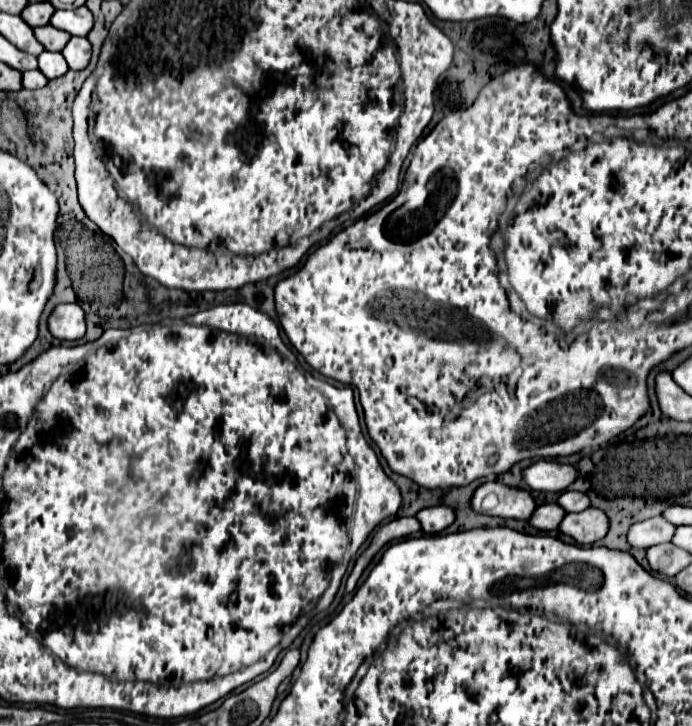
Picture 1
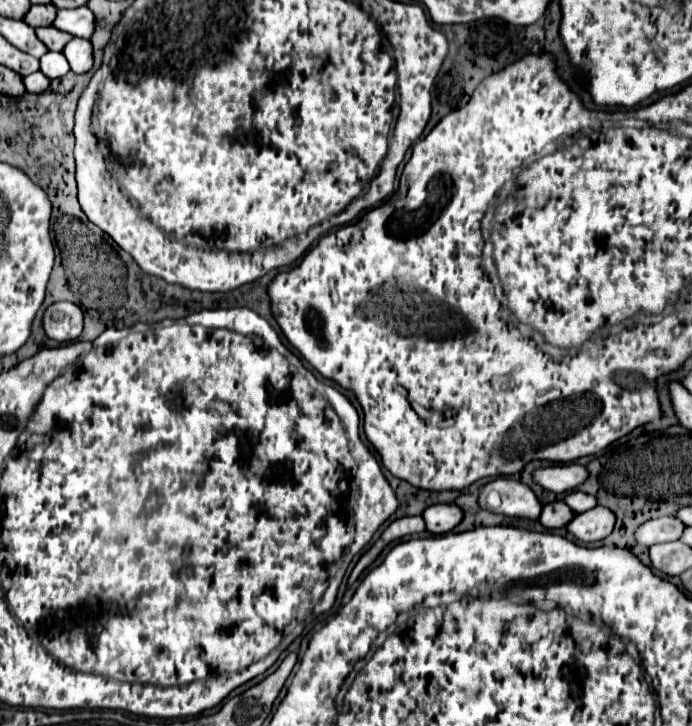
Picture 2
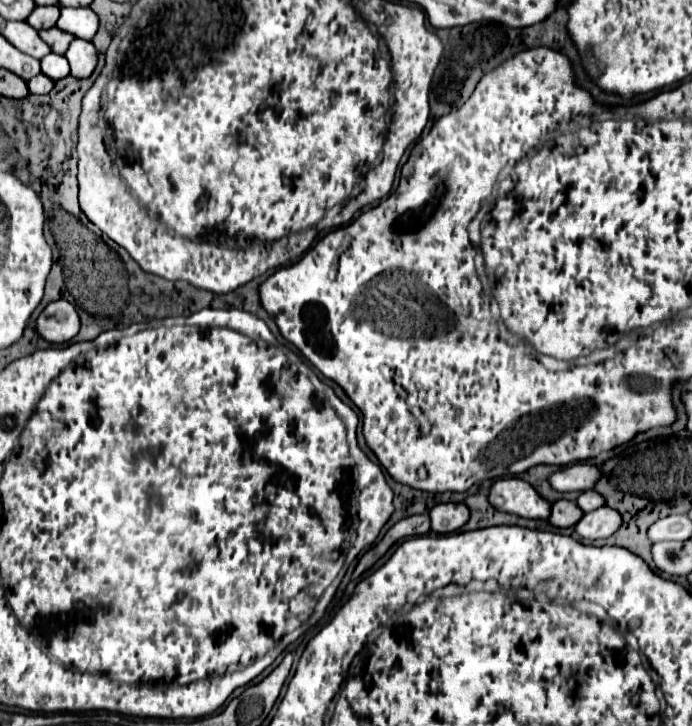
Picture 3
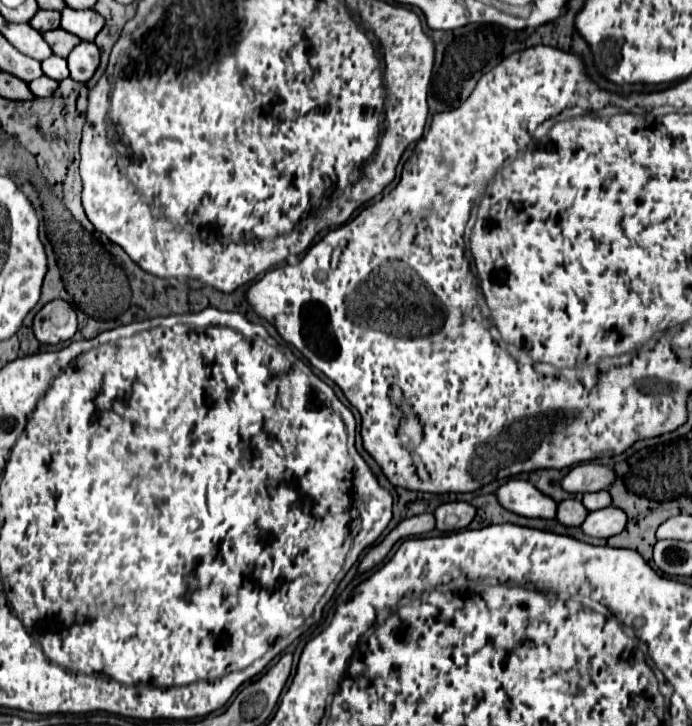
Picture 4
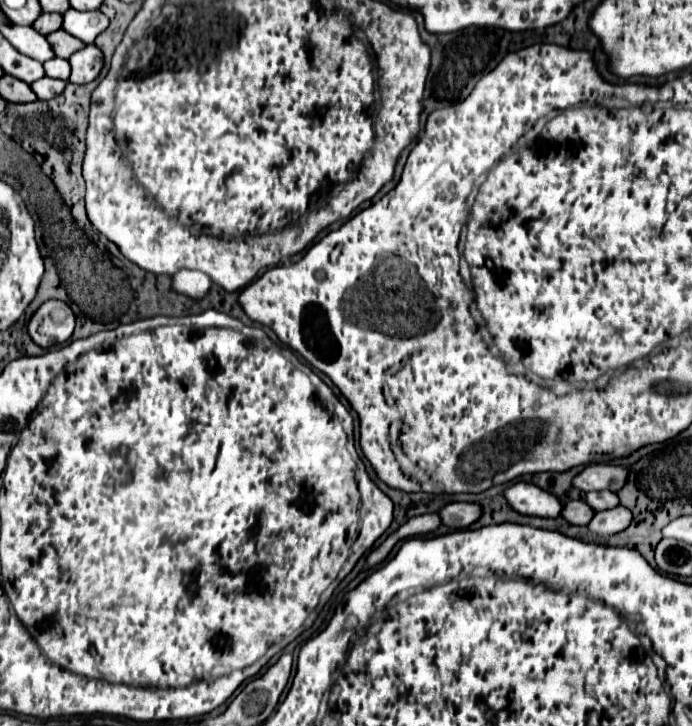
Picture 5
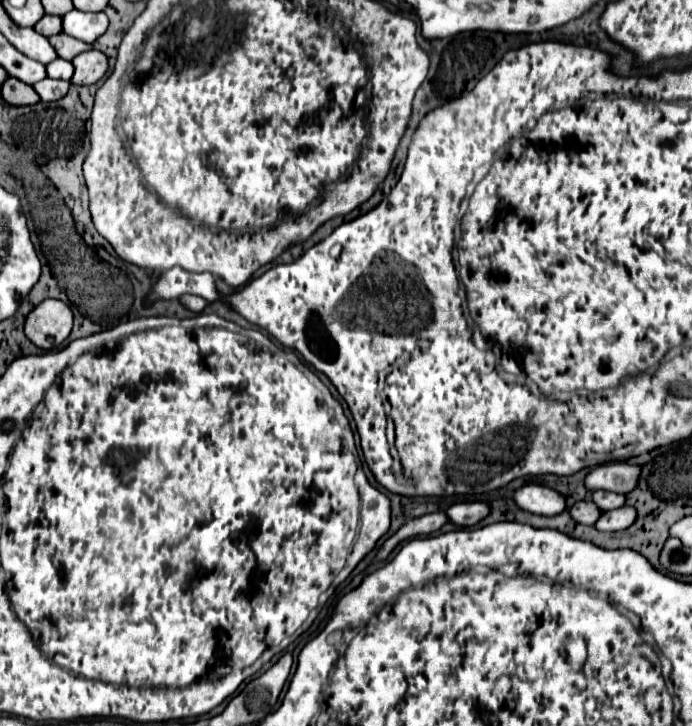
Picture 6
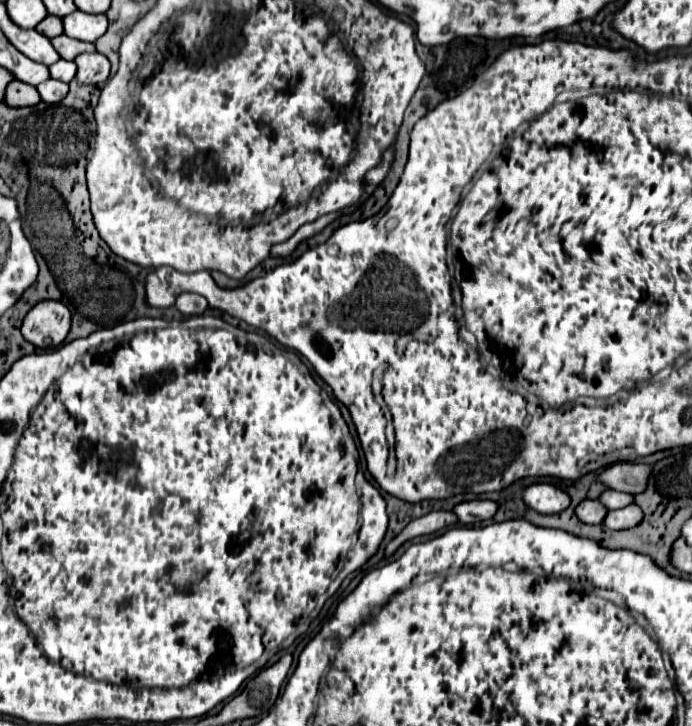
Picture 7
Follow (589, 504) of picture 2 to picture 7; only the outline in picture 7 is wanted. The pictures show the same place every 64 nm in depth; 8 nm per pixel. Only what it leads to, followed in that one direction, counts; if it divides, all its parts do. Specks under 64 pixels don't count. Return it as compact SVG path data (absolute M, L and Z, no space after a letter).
M604 490L598 498L608 510L618 510L624 508L628 504L632 504L632 496L624 494L624 492L616 492L616 490Z

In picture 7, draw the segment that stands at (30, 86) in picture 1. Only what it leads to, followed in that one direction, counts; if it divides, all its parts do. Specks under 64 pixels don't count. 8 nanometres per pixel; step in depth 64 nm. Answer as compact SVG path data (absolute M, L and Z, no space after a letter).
M50 78L50 80L42 82L42 84L38 84L36 90L40 92L40 96L42 96L44 102L48 102L48 104L56 104L56 102L60 102L60 100L68 94L68 84Z

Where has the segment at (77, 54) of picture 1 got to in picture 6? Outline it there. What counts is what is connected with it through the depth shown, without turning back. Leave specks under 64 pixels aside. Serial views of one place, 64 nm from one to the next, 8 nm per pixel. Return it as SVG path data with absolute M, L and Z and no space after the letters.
M96 48L74 56L72 64L74 64L74 76L70 80L72 84L94 84L108 70L108 58Z

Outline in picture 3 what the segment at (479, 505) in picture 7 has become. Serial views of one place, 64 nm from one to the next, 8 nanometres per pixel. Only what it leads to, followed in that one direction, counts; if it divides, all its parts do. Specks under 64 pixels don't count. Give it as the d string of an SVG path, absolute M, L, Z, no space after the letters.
M438 504L430 512L430 528L438 534L450 534L464 526L468 520L468 508L464 504Z

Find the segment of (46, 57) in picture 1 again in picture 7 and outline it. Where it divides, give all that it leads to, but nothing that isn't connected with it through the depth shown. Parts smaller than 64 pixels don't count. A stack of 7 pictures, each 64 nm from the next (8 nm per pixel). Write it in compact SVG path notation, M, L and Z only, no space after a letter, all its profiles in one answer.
M62 58L54 64L50 64L48 68L50 68L50 76L56 78L56 80L62 80L62 82L70 82L76 74L76 64L68 62L68 60L62 60Z

